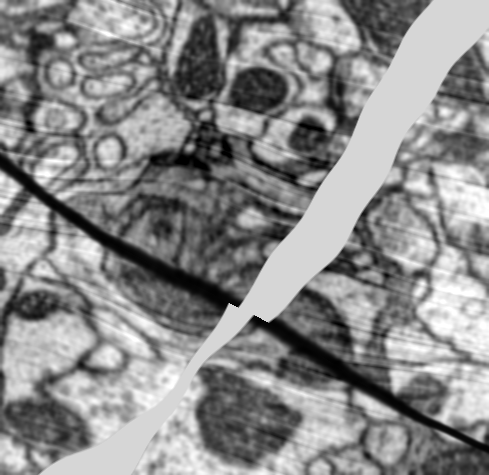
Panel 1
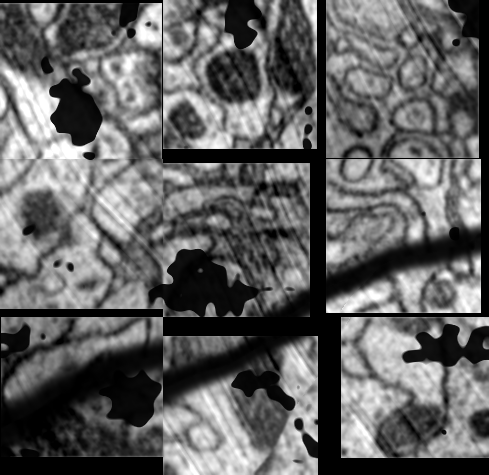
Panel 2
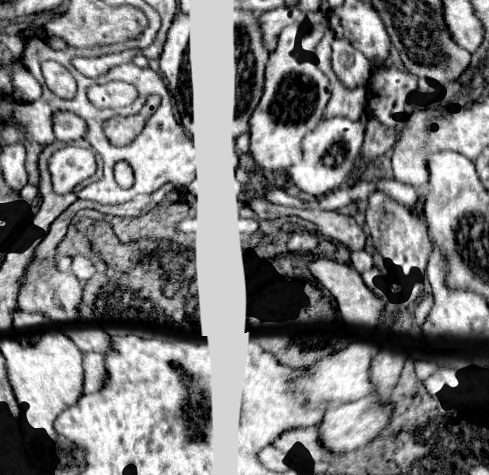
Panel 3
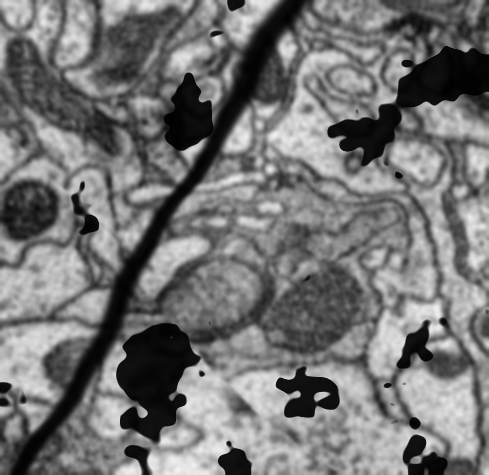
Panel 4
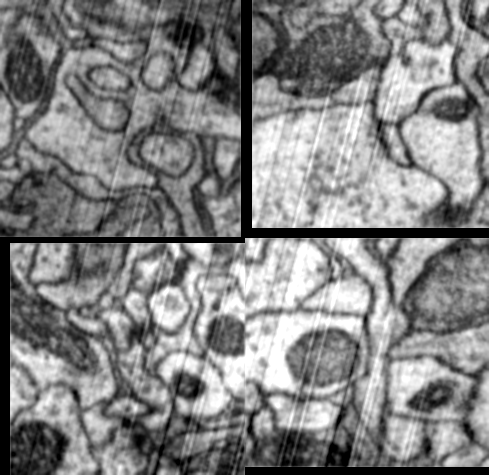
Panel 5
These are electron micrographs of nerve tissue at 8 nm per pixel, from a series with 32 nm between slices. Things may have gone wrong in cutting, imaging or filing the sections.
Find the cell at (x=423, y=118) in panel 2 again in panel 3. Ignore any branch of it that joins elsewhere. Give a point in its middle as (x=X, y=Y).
(x=68, y=127)

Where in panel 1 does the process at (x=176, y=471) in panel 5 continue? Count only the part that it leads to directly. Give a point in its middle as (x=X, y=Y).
(x=364, y=259)

